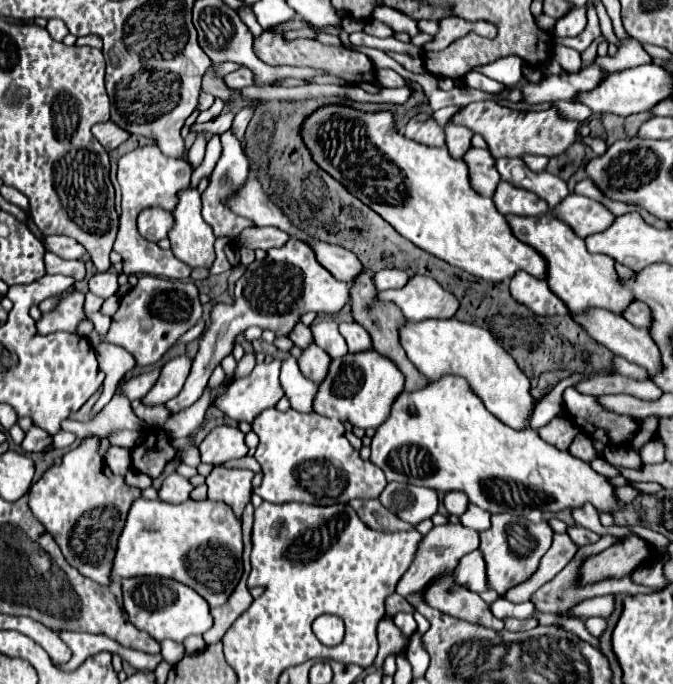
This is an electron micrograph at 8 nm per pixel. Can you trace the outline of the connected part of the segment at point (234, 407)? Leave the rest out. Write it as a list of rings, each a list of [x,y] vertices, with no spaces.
[[[280,360],[270,364],[256,364],[256,368],[244,376],[234,378],[222,396],[216,398],[214,406],[236,422],[252,422],[262,410],[276,406],[284,396],[278,382]]]

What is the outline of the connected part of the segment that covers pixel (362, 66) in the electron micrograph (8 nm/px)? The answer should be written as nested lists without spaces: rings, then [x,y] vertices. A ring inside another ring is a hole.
[[[264,30],[258,38],[254,38],[254,54],[272,66],[278,64],[288,64],[288,66],[314,66],[314,68],[322,68],[328,74],[340,76],[346,82],[372,82],[374,80],[374,66],[368,60],[368,56],[360,54],[360,52],[352,52],[344,46],[326,46],[320,44],[316,40],[308,40],[308,38],[298,38],[298,40],[284,40],[282,34],[274,34],[270,30]]]

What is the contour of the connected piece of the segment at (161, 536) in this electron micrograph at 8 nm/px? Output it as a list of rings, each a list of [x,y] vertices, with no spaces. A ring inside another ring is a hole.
[[[138,498],[120,534],[110,578],[162,576],[194,588],[210,608],[222,606],[242,576],[242,528],[232,508],[212,500],[168,504]]]

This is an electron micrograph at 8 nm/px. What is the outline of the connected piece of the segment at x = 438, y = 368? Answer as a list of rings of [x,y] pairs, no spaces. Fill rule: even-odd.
[[[456,318],[406,322],[400,328],[400,344],[412,364],[428,380],[438,380],[444,374],[462,376],[498,420],[518,430],[528,426],[528,420],[534,412],[534,398],[528,392],[530,380],[488,330]]]

